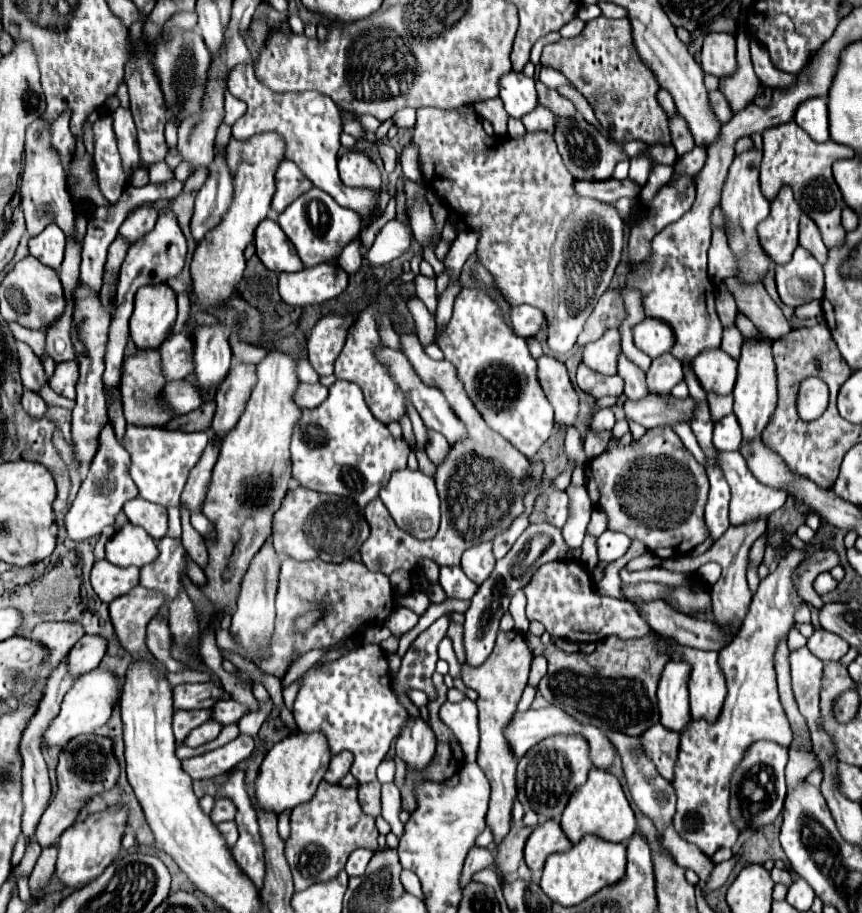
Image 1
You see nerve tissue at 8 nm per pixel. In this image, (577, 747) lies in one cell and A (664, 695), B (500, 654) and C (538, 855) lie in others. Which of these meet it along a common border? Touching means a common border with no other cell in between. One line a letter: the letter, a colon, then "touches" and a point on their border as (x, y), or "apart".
A: apart
B: touches (515, 780)
C: touches (549, 819)

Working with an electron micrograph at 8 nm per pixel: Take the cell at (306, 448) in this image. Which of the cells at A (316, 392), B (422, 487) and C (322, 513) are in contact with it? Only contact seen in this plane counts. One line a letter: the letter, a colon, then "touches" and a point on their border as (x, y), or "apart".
A: touches (320, 404)
B: touches (389, 479)
C: touches (331, 493)

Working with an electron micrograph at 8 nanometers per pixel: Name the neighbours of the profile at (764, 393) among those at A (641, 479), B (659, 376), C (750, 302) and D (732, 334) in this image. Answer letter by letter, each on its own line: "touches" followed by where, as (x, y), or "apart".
A: apart
B: apart
C: touches (766, 338)
D: touches (740, 349)

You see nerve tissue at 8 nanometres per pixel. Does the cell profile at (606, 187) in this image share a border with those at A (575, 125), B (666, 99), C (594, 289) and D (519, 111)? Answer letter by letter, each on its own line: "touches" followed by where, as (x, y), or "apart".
A: touches (593, 180)
B: apart
C: touches (588, 197)
D: apart

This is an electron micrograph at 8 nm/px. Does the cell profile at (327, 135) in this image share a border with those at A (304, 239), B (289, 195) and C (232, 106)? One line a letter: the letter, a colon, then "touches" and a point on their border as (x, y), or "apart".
A: touches (340, 204)
B: touches (300, 170)
C: touches (241, 100)

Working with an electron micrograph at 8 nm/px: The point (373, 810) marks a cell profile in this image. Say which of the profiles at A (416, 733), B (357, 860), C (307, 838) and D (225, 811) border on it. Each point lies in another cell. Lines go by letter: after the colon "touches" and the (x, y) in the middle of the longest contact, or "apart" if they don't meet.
A: apart
B: apart
C: touches (360, 806)
D: apart

